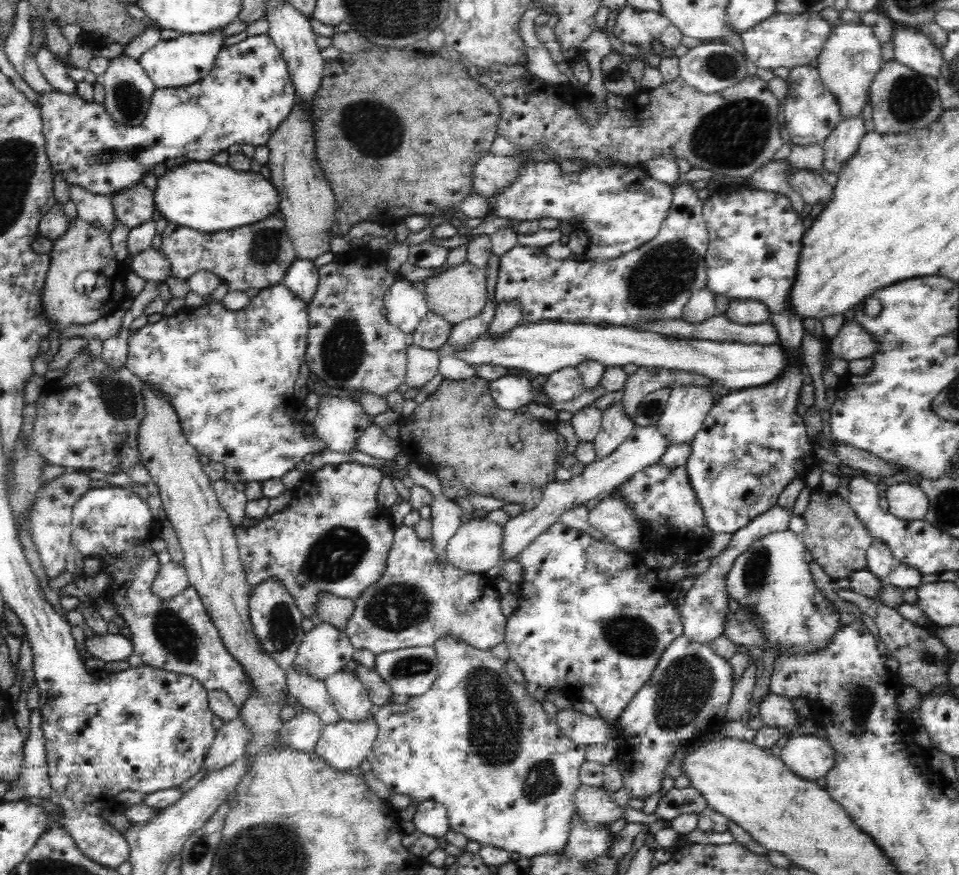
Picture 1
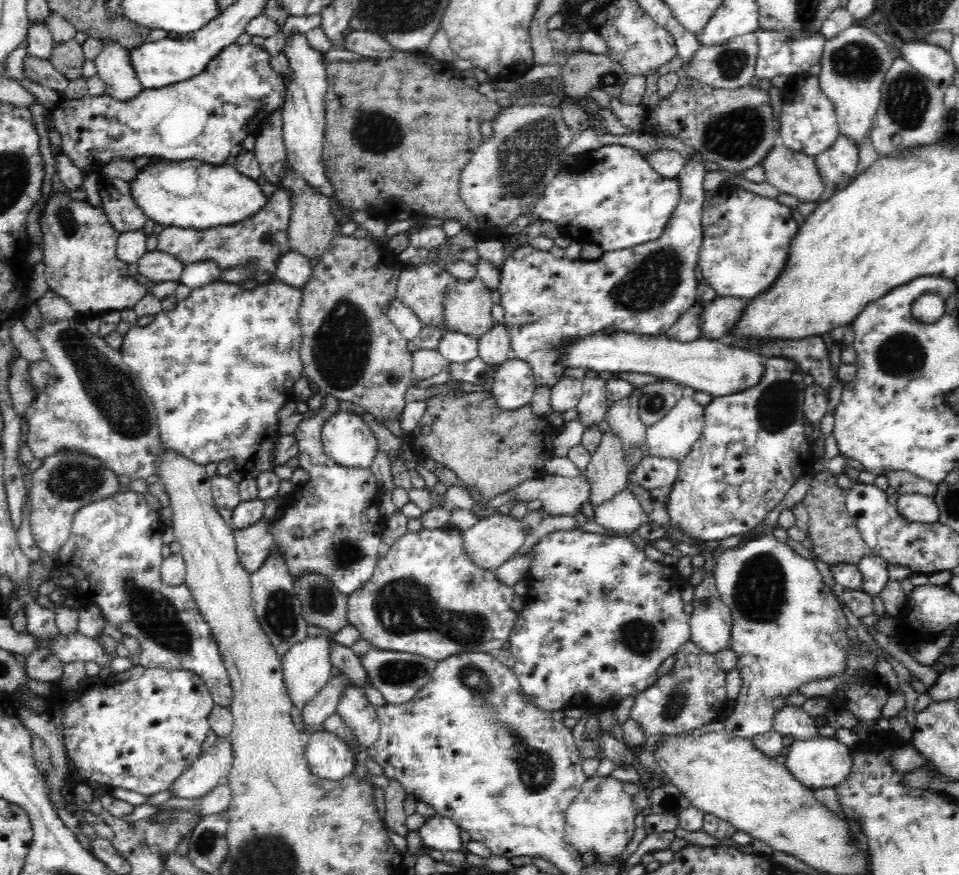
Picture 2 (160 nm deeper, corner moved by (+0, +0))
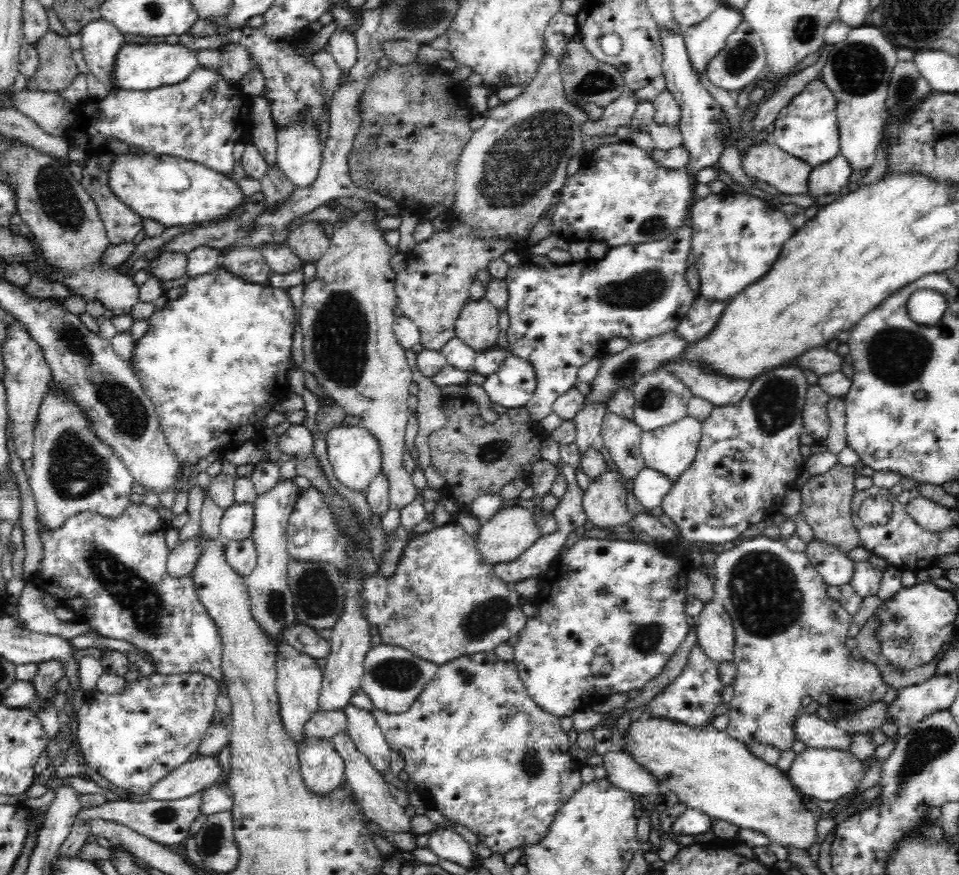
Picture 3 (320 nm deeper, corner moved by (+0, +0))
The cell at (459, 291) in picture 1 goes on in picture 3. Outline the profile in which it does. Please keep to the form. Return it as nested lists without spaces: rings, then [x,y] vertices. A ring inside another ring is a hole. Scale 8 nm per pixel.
[[[486,298],[468,300],[455,322],[456,337],[476,352],[498,345],[498,334],[501,331],[498,325],[499,314],[498,309],[490,305]]]

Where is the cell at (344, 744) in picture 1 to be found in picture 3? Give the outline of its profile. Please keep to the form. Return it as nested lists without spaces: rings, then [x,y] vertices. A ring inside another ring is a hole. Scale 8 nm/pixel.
[[[306,737],[298,747],[298,764],[304,785],[322,797],[345,778],[345,764],[329,739]]]

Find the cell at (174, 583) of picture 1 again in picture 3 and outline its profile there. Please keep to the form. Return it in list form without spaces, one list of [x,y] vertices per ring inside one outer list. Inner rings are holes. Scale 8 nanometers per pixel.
[[[198,537],[178,543],[169,552],[167,558],[167,573],[174,578],[185,577],[191,574],[199,556],[203,553]]]

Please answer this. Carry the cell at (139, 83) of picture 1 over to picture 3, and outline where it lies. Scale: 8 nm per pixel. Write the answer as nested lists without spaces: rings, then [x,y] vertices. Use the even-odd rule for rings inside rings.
[[[102,18],[88,22],[78,33],[81,37],[80,52],[88,70],[100,82],[110,85],[114,58],[125,44],[125,36]]]

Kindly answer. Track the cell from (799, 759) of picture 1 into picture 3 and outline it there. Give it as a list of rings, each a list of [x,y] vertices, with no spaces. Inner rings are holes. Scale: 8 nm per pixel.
[[[807,747],[796,755],[786,772],[790,782],[805,799],[814,798],[820,802],[832,802],[846,796],[857,788],[864,776],[862,762],[850,751],[844,749],[816,749]]]

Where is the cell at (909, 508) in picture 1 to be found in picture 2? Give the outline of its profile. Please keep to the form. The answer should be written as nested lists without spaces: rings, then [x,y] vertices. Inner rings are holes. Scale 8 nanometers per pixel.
[[[906,493],[900,495],[897,509],[903,518],[912,522],[939,523],[939,508],[932,497],[918,493]]]

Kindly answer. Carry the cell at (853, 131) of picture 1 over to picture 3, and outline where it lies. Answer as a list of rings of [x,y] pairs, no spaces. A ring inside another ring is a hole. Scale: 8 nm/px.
[[[839,152],[832,160],[822,163],[810,171],[809,188],[806,193],[813,199],[827,194],[840,193],[843,187],[847,186],[851,172],[850,164]]]

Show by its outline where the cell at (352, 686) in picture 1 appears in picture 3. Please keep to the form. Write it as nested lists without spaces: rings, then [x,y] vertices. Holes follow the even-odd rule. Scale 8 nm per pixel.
[[[350,704],[344,709],[348,721],[347,732],[356,750],[384,777],[390,770],[391,750],[373,714]]]

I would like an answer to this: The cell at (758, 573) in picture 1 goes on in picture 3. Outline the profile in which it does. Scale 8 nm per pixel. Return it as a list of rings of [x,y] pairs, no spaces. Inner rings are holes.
[[[760,535],[740,541],[738,546],[718,553],[714,566],[716,580],[714,595],[733,620],[735,630],[734,662],[737,673],[733,684],[733,699],[730,702],[729,723],[726,733],[740,742],[758,742],[778,748],[780,755],[790,750],[798,741],[795,736],[795,718],[802,714],[802,698],[811,696],[814,701],[830,711],[830,722],[839,721],[844,715],[859,710],[862,703],[882,702],[887,684],[874,665],[863,666],[855,660],[846,647],[848,628],[852,615],[840,602],[826,595],[822,575],[810,564],[806,553],[791,551],[784,540]]]

